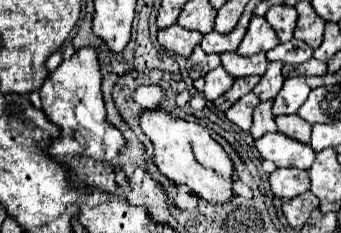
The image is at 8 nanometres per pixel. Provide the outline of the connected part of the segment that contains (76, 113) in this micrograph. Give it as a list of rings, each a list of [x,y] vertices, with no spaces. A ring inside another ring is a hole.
[[[93,47],[77,49],[69,59],[63,59],[61,65],[51,71],[39,89],[45,117],[61,129],[61,135],[55,143],[49,143],[47,155],[87,155],[97,161],[109,161],[119,155],[125,145],[123,135],[113,127],[105,117],[105,105],[101,95],[101,63]]]

